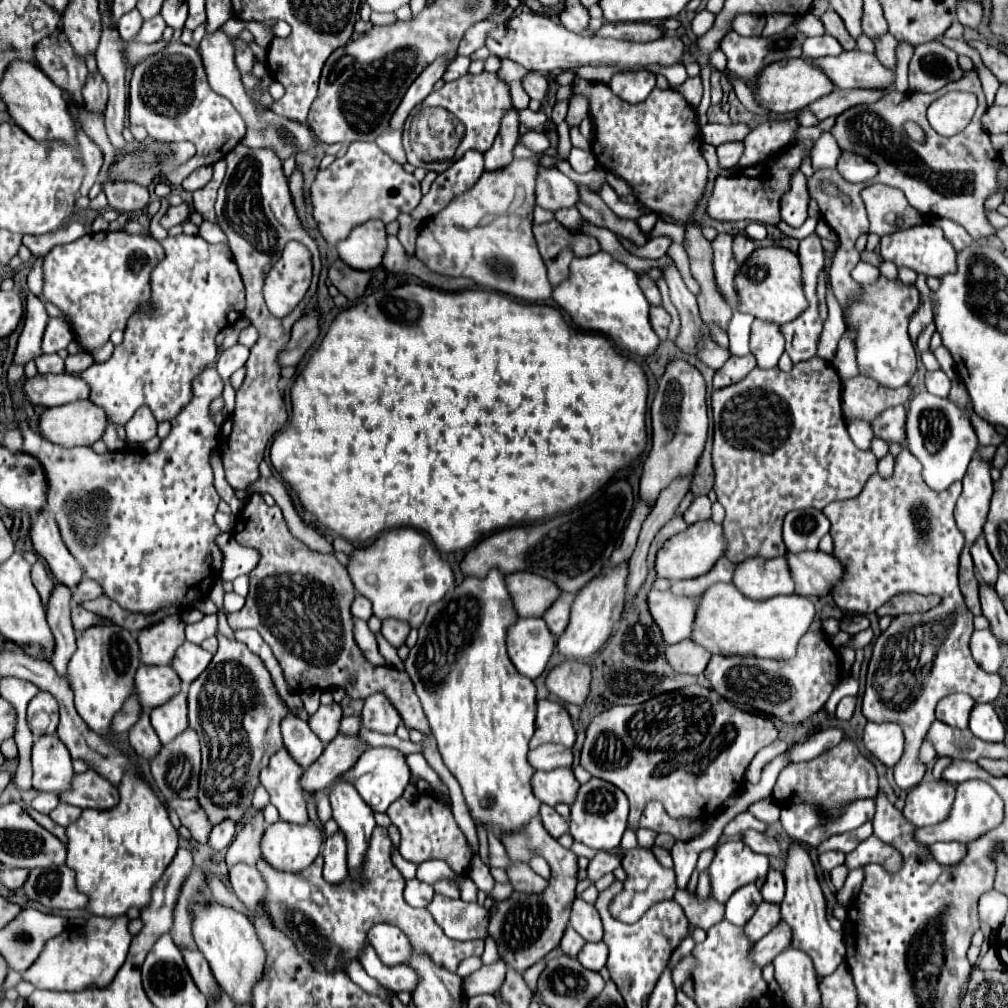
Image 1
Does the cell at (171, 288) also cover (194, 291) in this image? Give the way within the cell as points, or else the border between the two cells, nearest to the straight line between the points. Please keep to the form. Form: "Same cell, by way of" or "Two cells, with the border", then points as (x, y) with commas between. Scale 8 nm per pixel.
Same cell, by way of (182, 293)

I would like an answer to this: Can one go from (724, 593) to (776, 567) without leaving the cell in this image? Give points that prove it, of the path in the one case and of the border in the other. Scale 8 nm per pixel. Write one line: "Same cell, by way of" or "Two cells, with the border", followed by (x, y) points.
Two cells, with the border (732, 583), (737, 590), (741, 591), (745, 598), (750, 598), (751, 600), (766, 600), (773, 596), (791, 595), (794, 593)

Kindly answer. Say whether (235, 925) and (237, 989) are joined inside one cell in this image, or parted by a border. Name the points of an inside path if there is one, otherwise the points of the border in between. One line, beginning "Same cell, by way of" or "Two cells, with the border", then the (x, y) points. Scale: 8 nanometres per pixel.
Same cell, by way of (236, 987)

